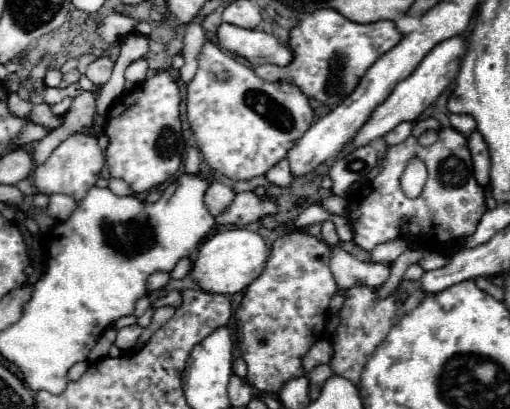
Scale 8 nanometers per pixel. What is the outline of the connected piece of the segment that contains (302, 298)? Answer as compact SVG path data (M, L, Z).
M304 231L286 233L284 237L278 237L274 241L274 247L272 247L264 273L246 289L240 309L236 311L236 319L238 319L238 337L236 339L238 339L240 355L244 357L244 361L248 365L246 381L254 389L258 389L262 393L278 393L284 387L284 383L304 375L302 357L324 331L326 309L328 309L330 297L338 289L328 263L330 263L330 247L324 241L312 237Z

